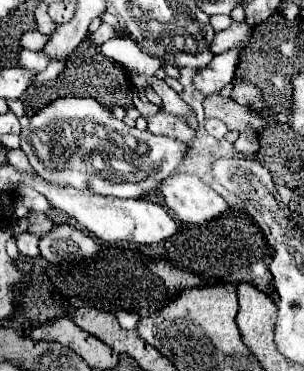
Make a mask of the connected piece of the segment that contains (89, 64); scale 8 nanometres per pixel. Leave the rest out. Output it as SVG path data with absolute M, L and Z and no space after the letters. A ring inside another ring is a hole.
M83 40L77 48L77 52L71 54L71 58L67 60L65 70L55 80L43 84L41 88L29 86L25 90L25 94L21 94L19 100L25 104L25 114L31 118L39 112L39 108L47 106L55 98L63 98L63 96L83 96L83 98L91 96L91 98L97 98L99 104L107 110L111 110L113 106L129 108L129 106L133 106L133 102L131 102L133 100L133 82L129 80L125 70L119 66L119 62L115 62L113 58L107 58L107 56L101 54L99 44ZM115 84L119 84L119 86L115 88Z

